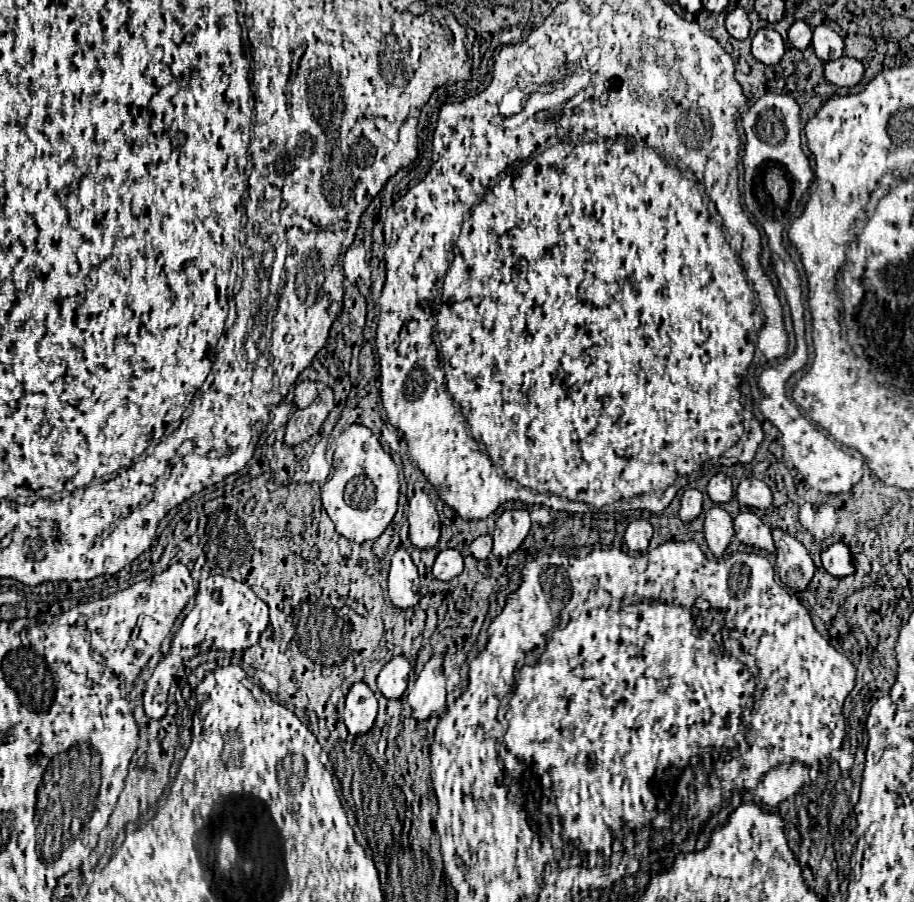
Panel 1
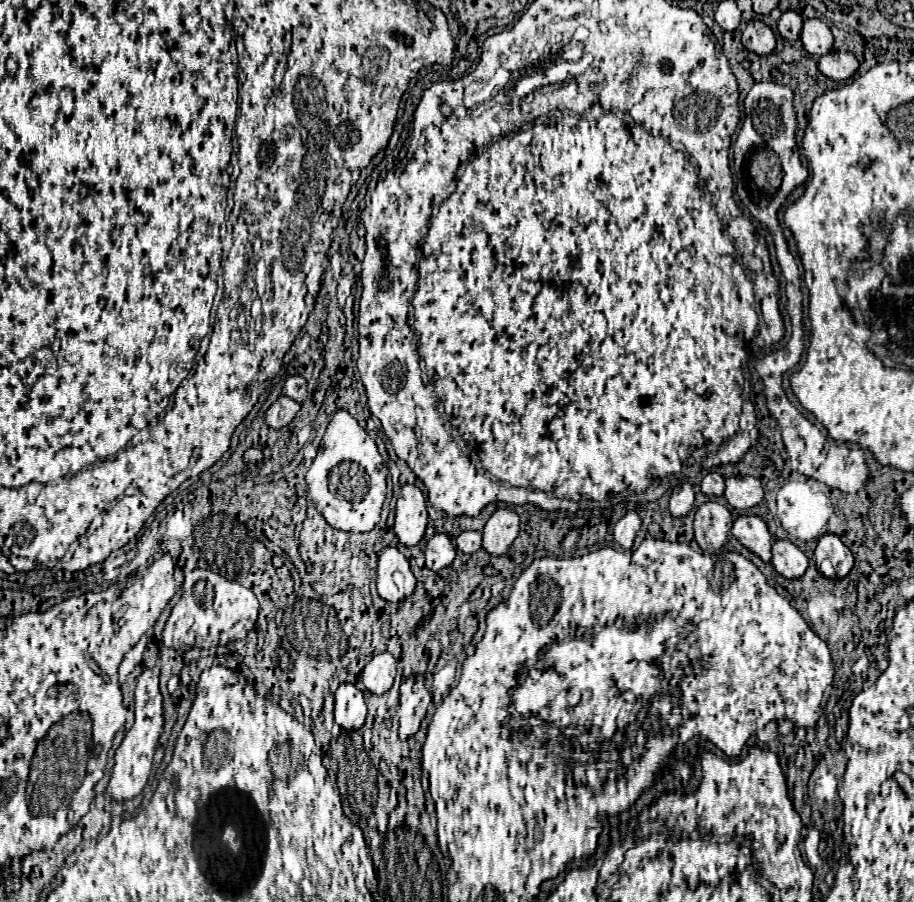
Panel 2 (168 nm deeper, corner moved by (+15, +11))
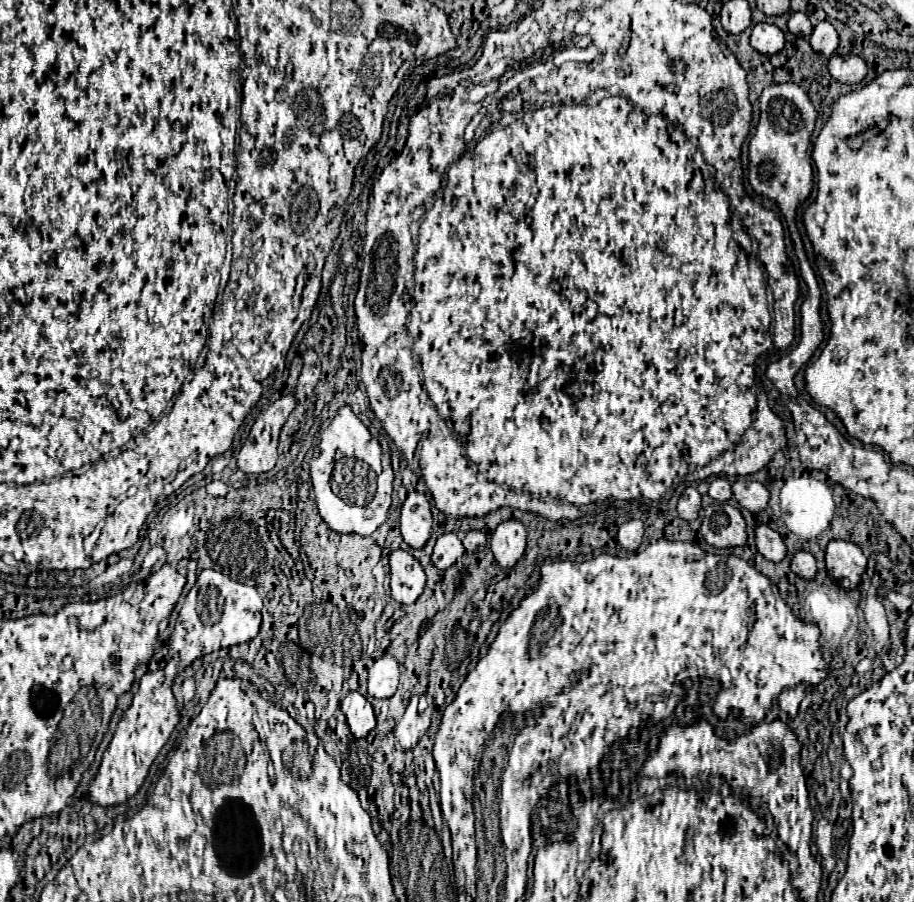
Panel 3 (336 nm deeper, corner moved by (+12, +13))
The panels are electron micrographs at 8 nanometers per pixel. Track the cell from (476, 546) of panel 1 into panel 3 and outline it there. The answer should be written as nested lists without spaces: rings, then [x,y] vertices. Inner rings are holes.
[[[469,531],[463,539],[463,545],[469,553],[477,553],[477,551],[483,551],[485,545],[487,545],[487,537],[483,531]]]

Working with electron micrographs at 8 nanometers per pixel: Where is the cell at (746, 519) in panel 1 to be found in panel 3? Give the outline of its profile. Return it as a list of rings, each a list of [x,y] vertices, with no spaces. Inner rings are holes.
[[[759,523],[755,527],[755,545],[757,545],[757,551],[769,559],[769,561],[781,561],[785,557],[785,545],[783,545],[783,539],[777,531],[773,531],[769,525],[763,525]]]

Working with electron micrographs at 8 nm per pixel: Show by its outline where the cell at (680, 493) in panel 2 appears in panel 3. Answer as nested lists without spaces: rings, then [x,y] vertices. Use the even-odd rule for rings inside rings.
[[[687,487],[685,493],[677,501],[677,513],[679,513],[679,517],[685,519],[685,521],[697,519],[699,509],[701,509],[701,495],[697,493],[695,487]]]

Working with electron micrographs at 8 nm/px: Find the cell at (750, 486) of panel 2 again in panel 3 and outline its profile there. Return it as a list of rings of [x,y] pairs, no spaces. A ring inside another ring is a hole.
[[[739,479],[733,483],[733,497],[737,499],[737,503],[741,507],[745,507],[747,511],[753,511],[753,513],[759,513],[767,507],[767,501],[769,501],[769,491],[763,483],[759,481],[745,481],[745,479]]]

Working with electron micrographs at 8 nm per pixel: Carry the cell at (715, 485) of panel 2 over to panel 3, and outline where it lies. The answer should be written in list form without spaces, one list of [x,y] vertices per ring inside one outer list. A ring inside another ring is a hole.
[[[715,477],[709,485],[709,495],[717,501],[727,501],[731,497],[731,483],[725,477]]]

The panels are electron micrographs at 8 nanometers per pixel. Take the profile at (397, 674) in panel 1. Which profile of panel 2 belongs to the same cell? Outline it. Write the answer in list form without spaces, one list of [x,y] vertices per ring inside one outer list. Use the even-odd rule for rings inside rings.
[[[390,653],[374,655],[362,671],[364,687],[374,695],[384,695],[396,677],[396,659]]]

